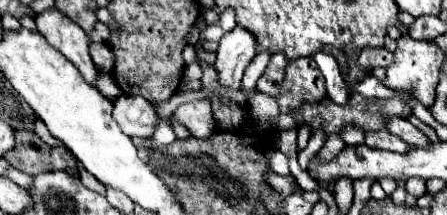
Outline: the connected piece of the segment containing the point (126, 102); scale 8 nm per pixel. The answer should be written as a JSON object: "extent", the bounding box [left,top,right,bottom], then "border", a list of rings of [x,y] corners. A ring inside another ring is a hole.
{"extent":[112,94,158,138],"border":[[[120,94],[114,100],[112,116],[124,134],[140,138],[150,138],[154,134],[154,120],[158,118],[154,106],[146,98],[128,94]]]}

